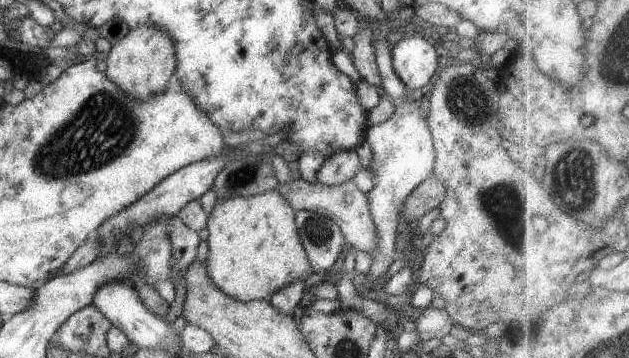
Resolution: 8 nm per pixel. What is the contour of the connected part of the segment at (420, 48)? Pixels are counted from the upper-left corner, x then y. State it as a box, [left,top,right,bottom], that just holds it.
[390,37,439,92]

